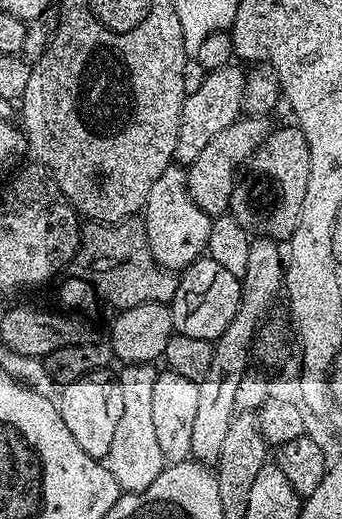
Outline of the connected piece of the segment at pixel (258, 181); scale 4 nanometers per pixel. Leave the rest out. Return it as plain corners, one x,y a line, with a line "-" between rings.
293,123
282,129
274,128
266,141
254,151
247,172
249,174
246,177
244,174
243,180
233,186
229,200
231,215
250,235
284,242
295,231
295,223
299,223
299,211
303,211
303,195
307,195
307,175
311,175
311,151
301,128

